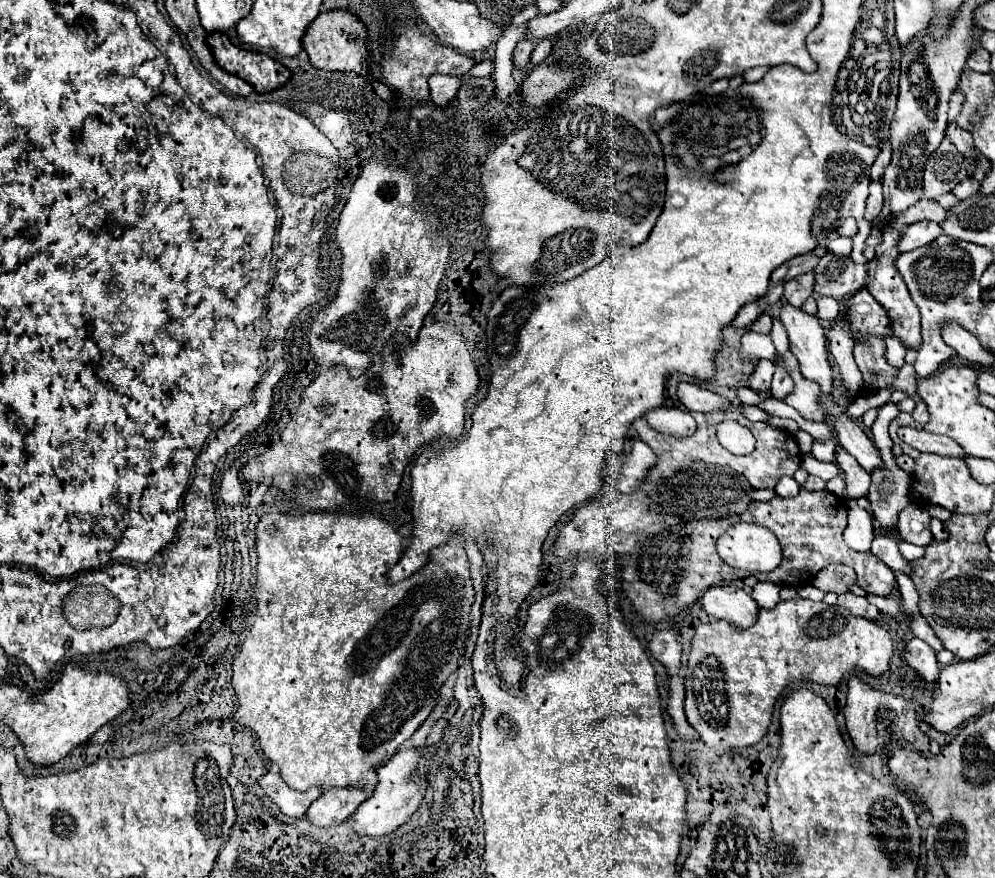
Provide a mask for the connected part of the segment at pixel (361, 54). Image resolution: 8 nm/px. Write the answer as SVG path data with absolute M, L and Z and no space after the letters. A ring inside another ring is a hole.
M331 10L325 14L319 14L311 26L307 28L303 40L303 50L309 56L309 62L315 68L323 70L341 70L341 72L357 72L357 74L369 74L365 60L367 54L367 30L365 26L347 10Z

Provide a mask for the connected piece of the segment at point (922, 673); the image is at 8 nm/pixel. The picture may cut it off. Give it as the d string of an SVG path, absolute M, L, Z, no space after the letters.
M911 638L905 646L905 654L903 654L905 664L917 672L917 676L925 682L925 684L933 684L939 676L939 662L935 658L935 650L925 644L919 638Z

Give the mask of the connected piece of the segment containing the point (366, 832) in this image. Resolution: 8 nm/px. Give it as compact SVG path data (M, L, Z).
M419 746L419 748L409 748L409 750L401 750L397 752L385 766L381 766L377 770L377 786L373 790L373 794L355 810L355 814L351 816L353 820L353 832L359 834L359 836L367 836L367 838L379 838L379 836L389 836L393 834L403 822L407 822L411 818L411 814L419 808L421 800L423 800L423 794L425 794L425 788L427 788L427 782L425 782L425 776L415 776L413 778L413 772L415 772L415 766L417 766L417 760L419 756L423 754L425 750Z

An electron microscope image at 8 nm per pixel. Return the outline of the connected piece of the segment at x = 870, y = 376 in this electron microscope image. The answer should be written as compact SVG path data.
M867 338L865 342L857 342L853 348L853 358L859 370L863 372L867 390L885 388L897 374L897 368L889 366L883 354L885 354L883 338Z

